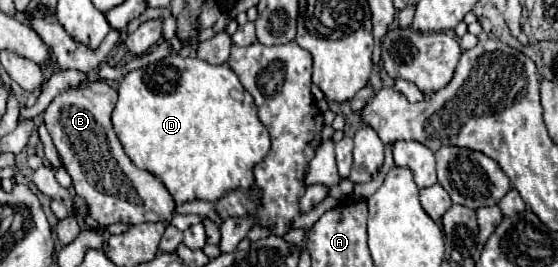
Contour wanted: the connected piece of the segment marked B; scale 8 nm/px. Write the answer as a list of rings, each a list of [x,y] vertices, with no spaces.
[[[103,79],[67,87],[45,109],[45,125],[73,179],[75,193],[89,205],[89,213],[101,225],[111,223],[169,223],[175,217],[175,201],[165,185],[131,163],[111,125],[117,91]]]

